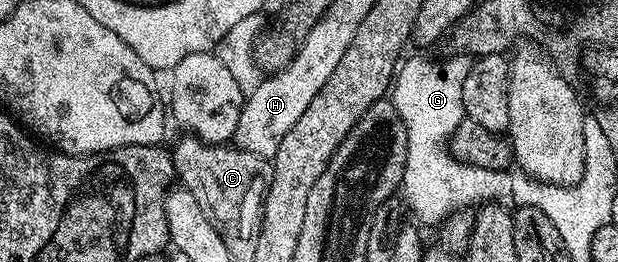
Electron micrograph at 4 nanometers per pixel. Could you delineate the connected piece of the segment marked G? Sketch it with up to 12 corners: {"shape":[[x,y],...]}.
{"shape":[[405,58],[390,93],[408,134],[401,184],[435,227],[515,206],[509,170],[464,164],[469,58]]}

